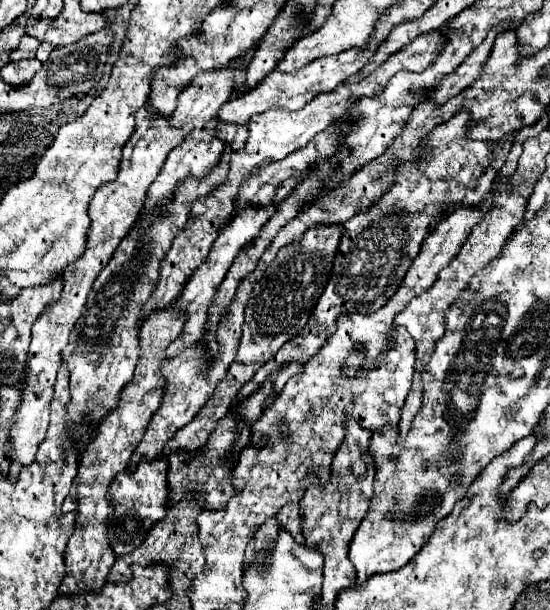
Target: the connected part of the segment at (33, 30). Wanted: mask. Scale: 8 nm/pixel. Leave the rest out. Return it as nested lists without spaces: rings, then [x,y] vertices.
[[[40,18],[34,26],[28,26],[28,28],[26,28],[26,34],[28,34],[28,36],[34,36],[34,38],[38,38],[38,40],[42,40],[42,38],[44,38],[44,30],[46,30],[50,24],[52,24],[52,20]]]

